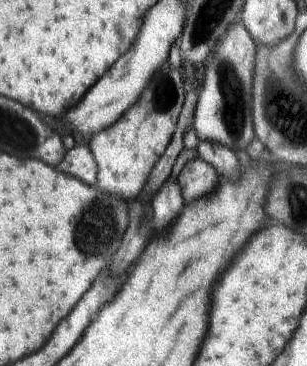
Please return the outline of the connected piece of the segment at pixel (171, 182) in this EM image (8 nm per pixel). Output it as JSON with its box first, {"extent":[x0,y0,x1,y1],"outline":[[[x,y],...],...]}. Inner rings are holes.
{"extent":[151,178,183,231],"outline":[[[169,178],[156,191],[151,201],[151,209],[153,209],[153,221],[157,231],[161,231],[165,225],[169,225],[173,221],[173,215],[177,215],[183,207],[183,199],[181,199],[181,189],[178,180]]]}

